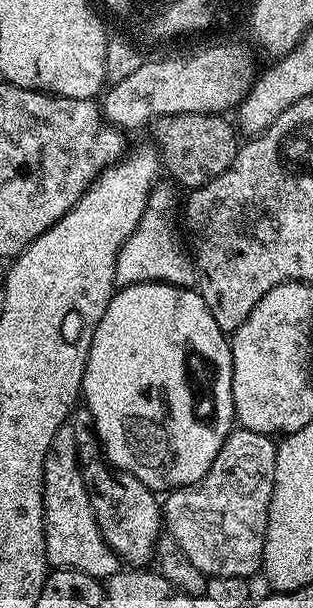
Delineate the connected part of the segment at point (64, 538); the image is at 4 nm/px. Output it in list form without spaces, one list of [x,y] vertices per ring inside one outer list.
[[[66,423],[55,431],[55,439],[51,439],[51,447],[47,451],[47,459],[43,467],[43,511],[45,512],[45,550],[50,566],[58,569],[74,569],[83,571],[87,575],[104,579],[115,575],[123,565],[122,558],[118,557],[109,544],[103,539],[99,531],[99,523],[95,519],[95,511],[91,507],[89,488],[85,485],[85,475],[82,462],[79,460],[79,450],[75,443],[75,431],[72,424]]]

